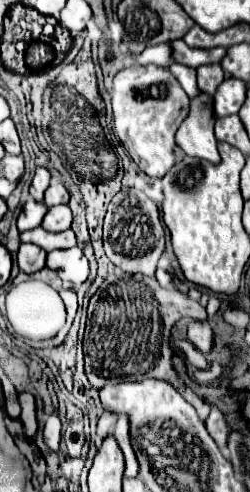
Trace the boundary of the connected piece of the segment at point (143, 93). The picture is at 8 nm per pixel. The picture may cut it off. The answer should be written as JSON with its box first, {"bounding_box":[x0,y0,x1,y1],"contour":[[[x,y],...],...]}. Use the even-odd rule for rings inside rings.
{"bounding_box":[113,67,189,177],"contour":[[[127,67],[113,79],[113,133],[131,159],[151,177],[163,177],[173,165],[173,145],[179,125],[189,115],[189,97],[167,67]]]}

